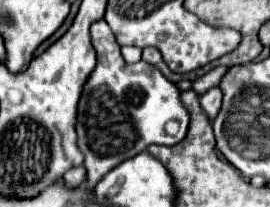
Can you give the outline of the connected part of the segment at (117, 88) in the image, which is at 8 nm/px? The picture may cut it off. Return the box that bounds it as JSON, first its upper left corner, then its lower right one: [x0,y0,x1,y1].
[77,20,189,186]

